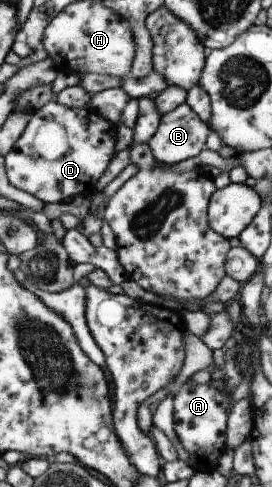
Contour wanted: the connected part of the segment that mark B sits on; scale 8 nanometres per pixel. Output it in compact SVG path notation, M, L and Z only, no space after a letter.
M183 103L162 115L148 145L157 162L179 164L205 149L205 141L211 132L209 125L187 103Z

